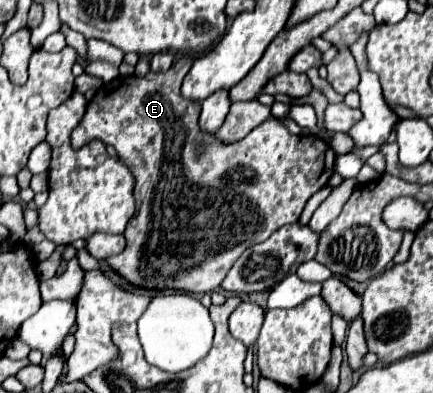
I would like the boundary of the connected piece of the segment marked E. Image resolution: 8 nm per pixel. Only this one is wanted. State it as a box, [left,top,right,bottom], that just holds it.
[70,55,336,293]

